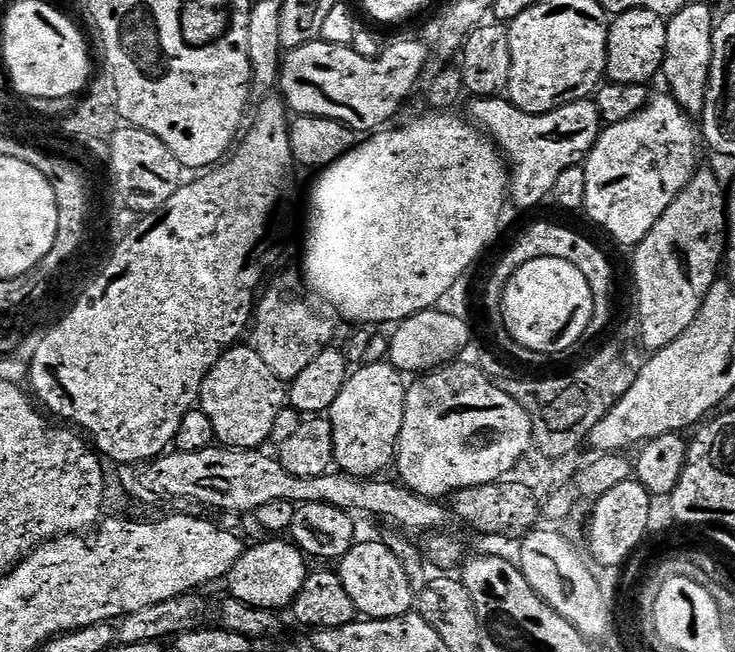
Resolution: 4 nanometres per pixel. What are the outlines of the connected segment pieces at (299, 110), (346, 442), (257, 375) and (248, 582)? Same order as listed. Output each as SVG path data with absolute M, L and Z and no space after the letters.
M321 38L313 44L293 48L283 57L282 67L279 69L278 88L293 113L301 116L325 116L347 124L357 134L372 134L387 125L384 123L403 106L404 99L415 90L416 84L421 83L421 76L429 61L429 47L420 38L400 40L389 48L387 46L376 59L356 54L351 46L328 44Z
M365 363L357 367L326 412L326 419L332 425L332 459L345 476L379 477L380 468L390 464L388 436L396 438L400 435L406 388L400 385L401 377L391 363L383 363Z
M229 347L205 374L200 384L198 408L209 419L213 437L223 447L256 450L264 446L260 444L269 443L275 415L285 403L286 392L255 347L240 347Z
M268 538L265 544L245 547L244 553L232 563L228 572L227 595L234 600L241 600L255 608L269 610L287 609L300 591L301 584L308 577L309 565L304 565L306 556L294 543L284 538Z

